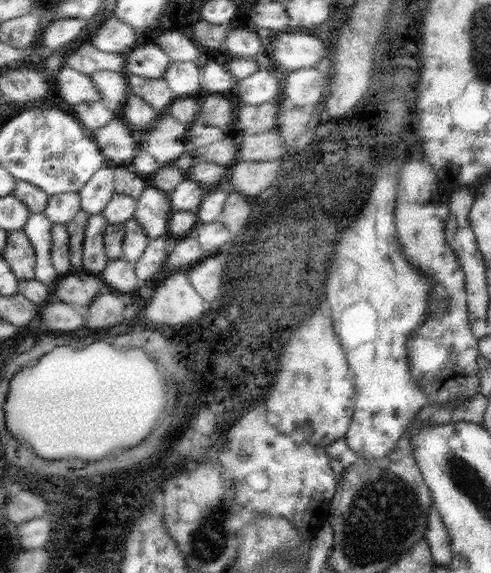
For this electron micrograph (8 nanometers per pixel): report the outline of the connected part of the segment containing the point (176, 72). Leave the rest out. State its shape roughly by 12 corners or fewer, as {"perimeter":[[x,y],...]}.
{"perimeter":[[171,61],[164,78],[175,98],[202,88],[201,62]]}

